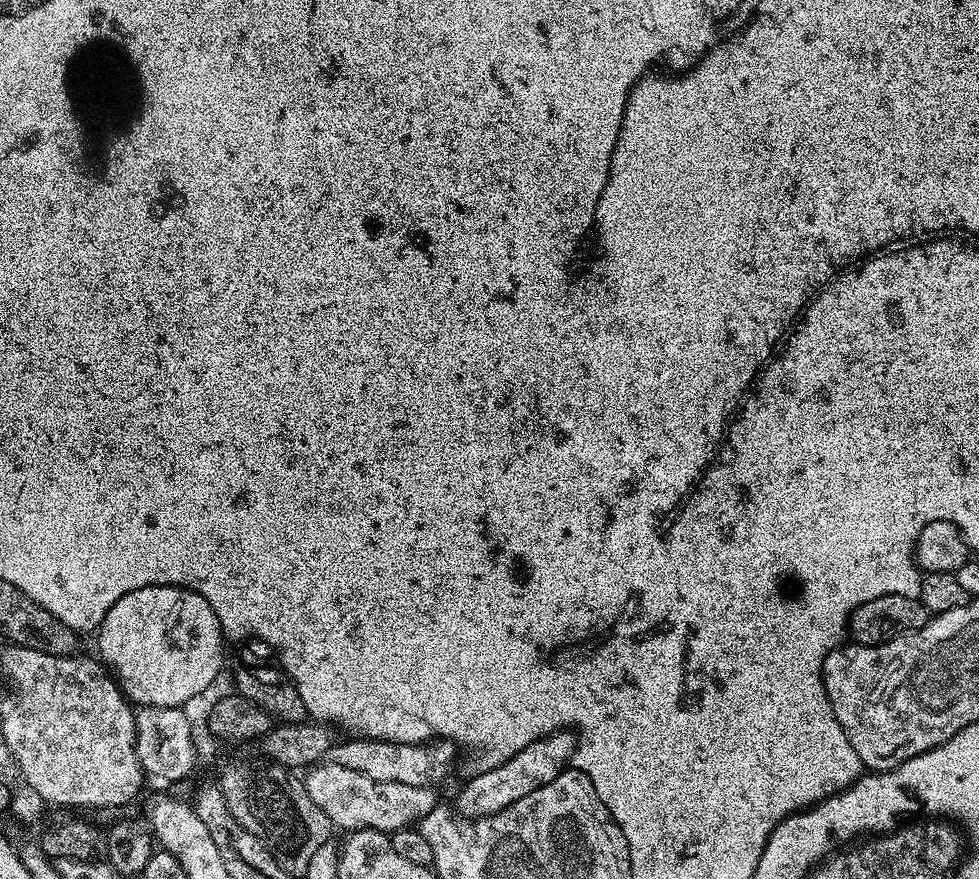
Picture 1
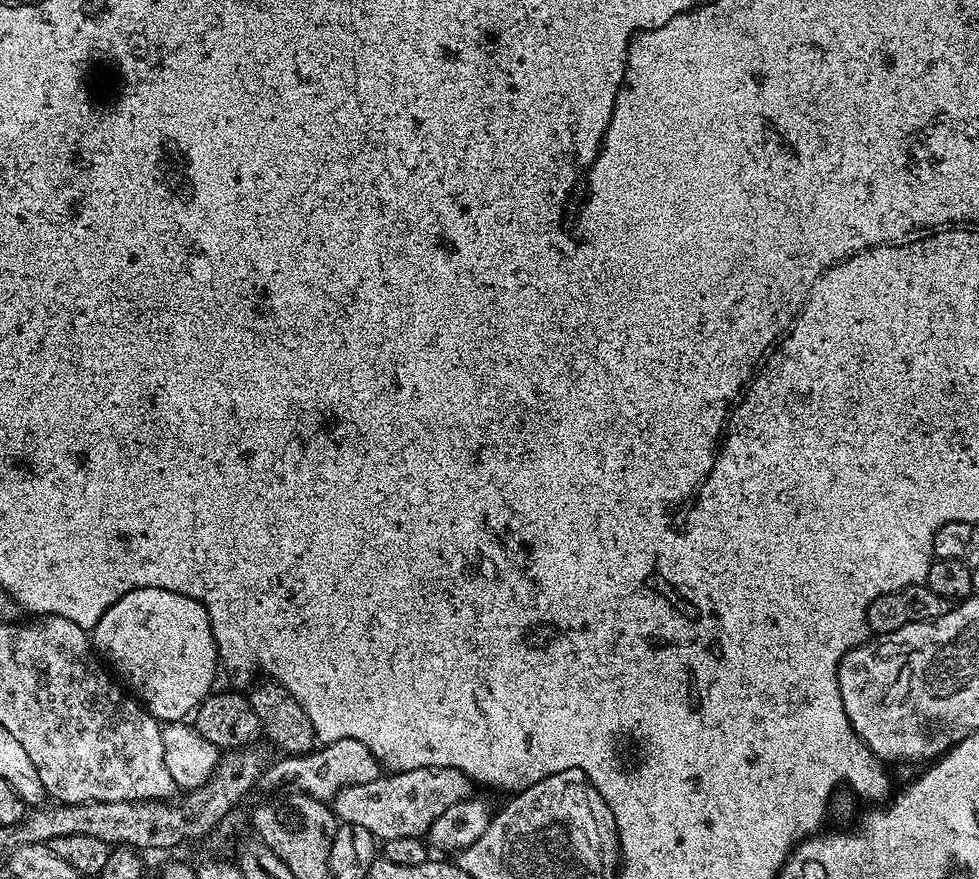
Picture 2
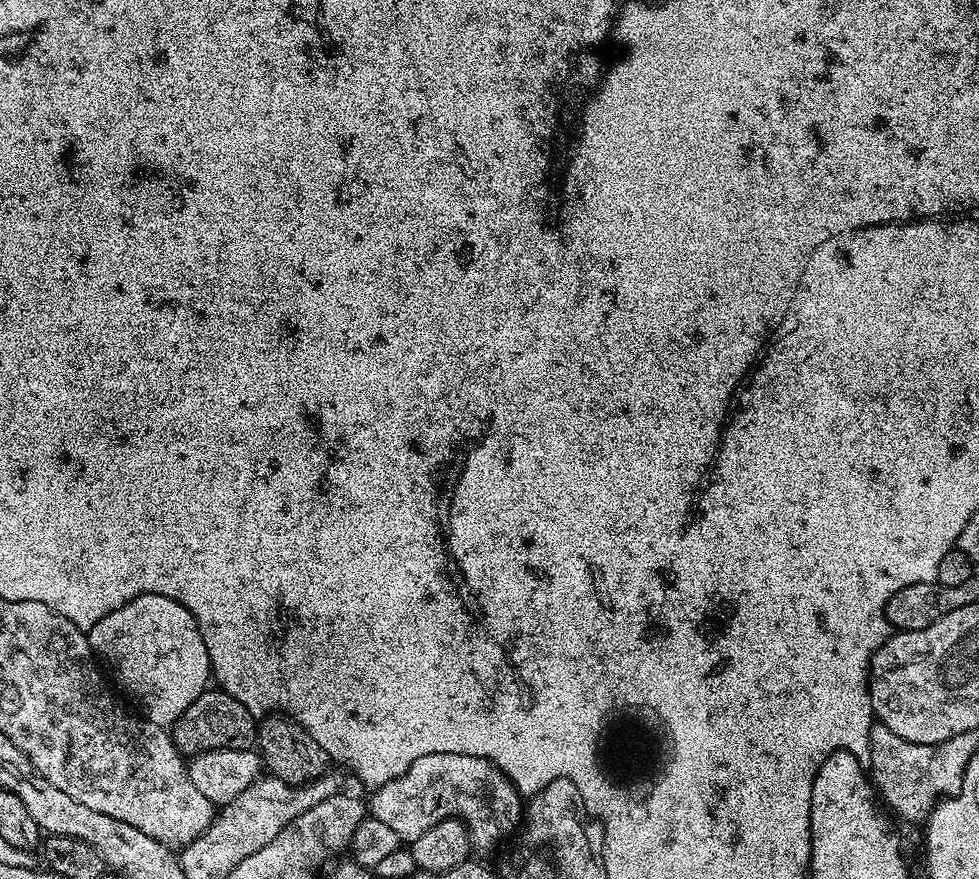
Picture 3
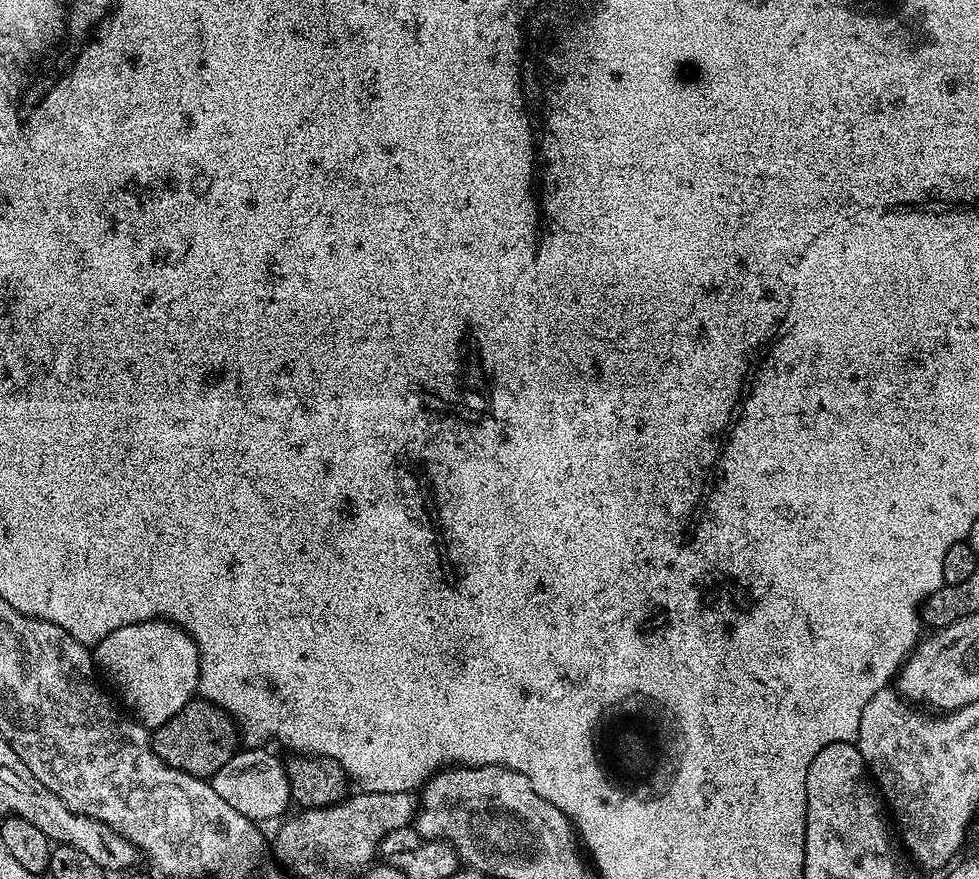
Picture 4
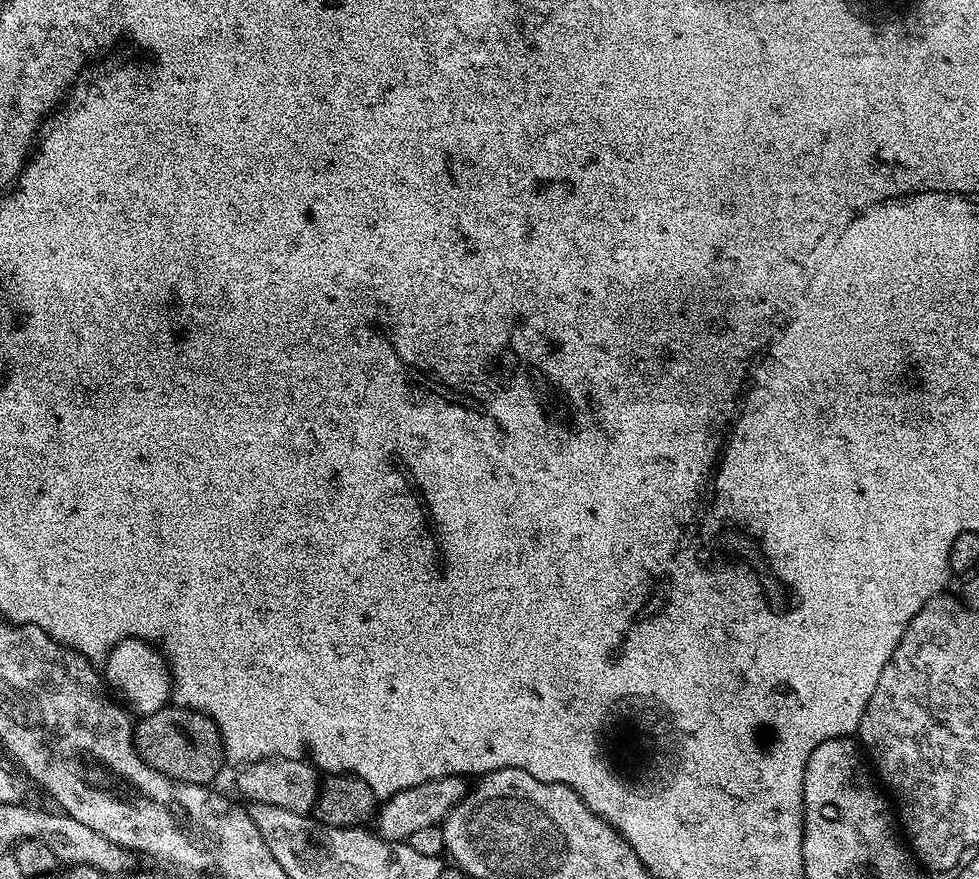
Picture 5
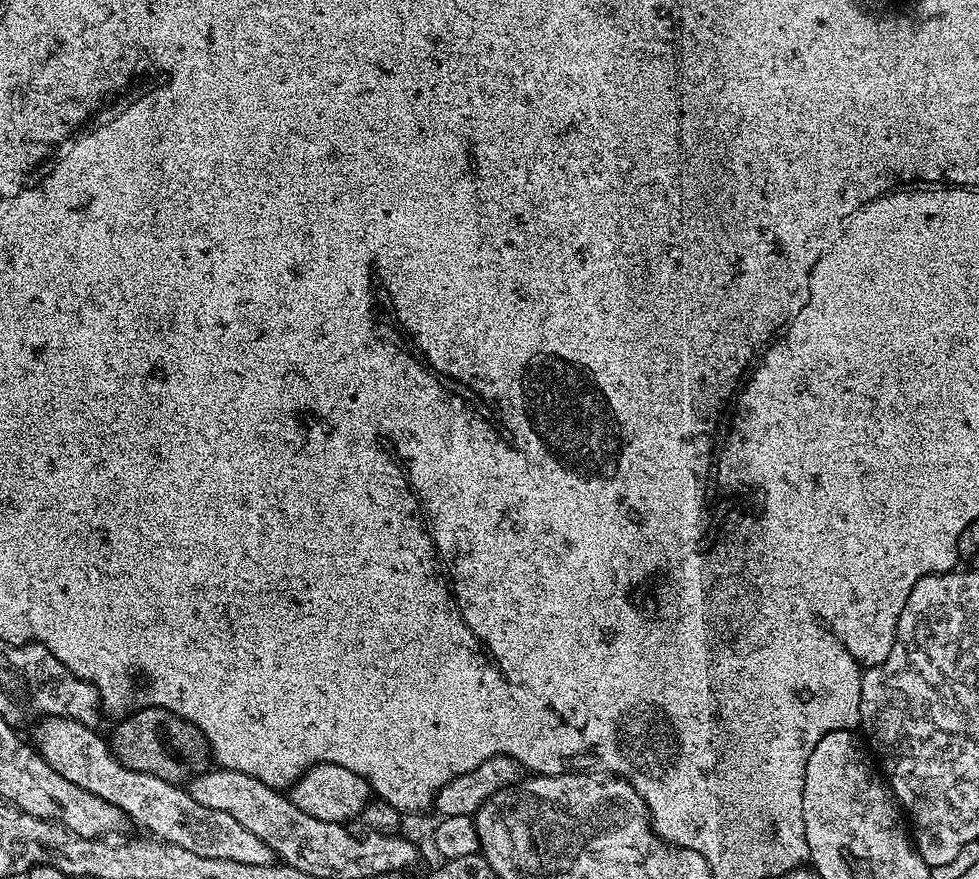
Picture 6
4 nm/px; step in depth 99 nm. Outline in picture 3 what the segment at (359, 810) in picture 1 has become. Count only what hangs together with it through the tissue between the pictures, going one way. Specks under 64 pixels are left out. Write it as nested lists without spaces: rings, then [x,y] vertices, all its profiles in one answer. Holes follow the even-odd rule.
[[[426,754],[418,758],[414,766],[406,770],[406,774],[386,782],[381,788],[375,789],[371,796],[371,815],[378,822],[386,822],[386,826],[390,826],[390,830],[394,830],[402,842],[422,838],[426,830],[438,826],[443,820],[455,818],[468,827],[470,842],[477,853],[498,847],[500,840],[511,834],[512,827],[514,832],[526,811],[519,790],[508,781],[506,774],[502,774],[502,770],[498,770],[489,760],[474,758],[470,754]]]

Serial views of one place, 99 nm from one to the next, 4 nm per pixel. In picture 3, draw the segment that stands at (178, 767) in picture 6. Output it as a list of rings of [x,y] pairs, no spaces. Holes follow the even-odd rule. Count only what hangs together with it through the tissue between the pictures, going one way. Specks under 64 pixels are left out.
[[[205,690],[171,725],[172,744],[185,758],[200,756],[203,752],[214,750],[246,750],[252,748],[258,740],[258,720],[238,698],[230,698],[223,690]]]

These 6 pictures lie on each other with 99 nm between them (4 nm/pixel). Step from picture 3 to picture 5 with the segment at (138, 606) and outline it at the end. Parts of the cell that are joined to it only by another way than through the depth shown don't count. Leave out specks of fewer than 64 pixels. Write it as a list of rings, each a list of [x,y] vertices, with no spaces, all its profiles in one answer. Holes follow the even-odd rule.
[[[145,640],[118,642],[118,646],[110,650],[108,659],[103,661],[102,676],[115,699],[137,717],[149,716],[169,707],[172,699],[172,672],[160,649],[152,647]]]

